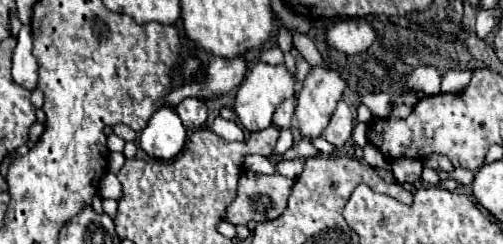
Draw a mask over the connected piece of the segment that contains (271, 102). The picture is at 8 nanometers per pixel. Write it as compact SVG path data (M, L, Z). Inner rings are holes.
M257 63L255 67L249 69L245 75L243 83L237 89L235 97L235 113L247 131L261 131L265 129L265 123L271 121L271 115L277 105L281 105L285 99L295 97L295 77L289 73L285 65L267 65L267 63Z

